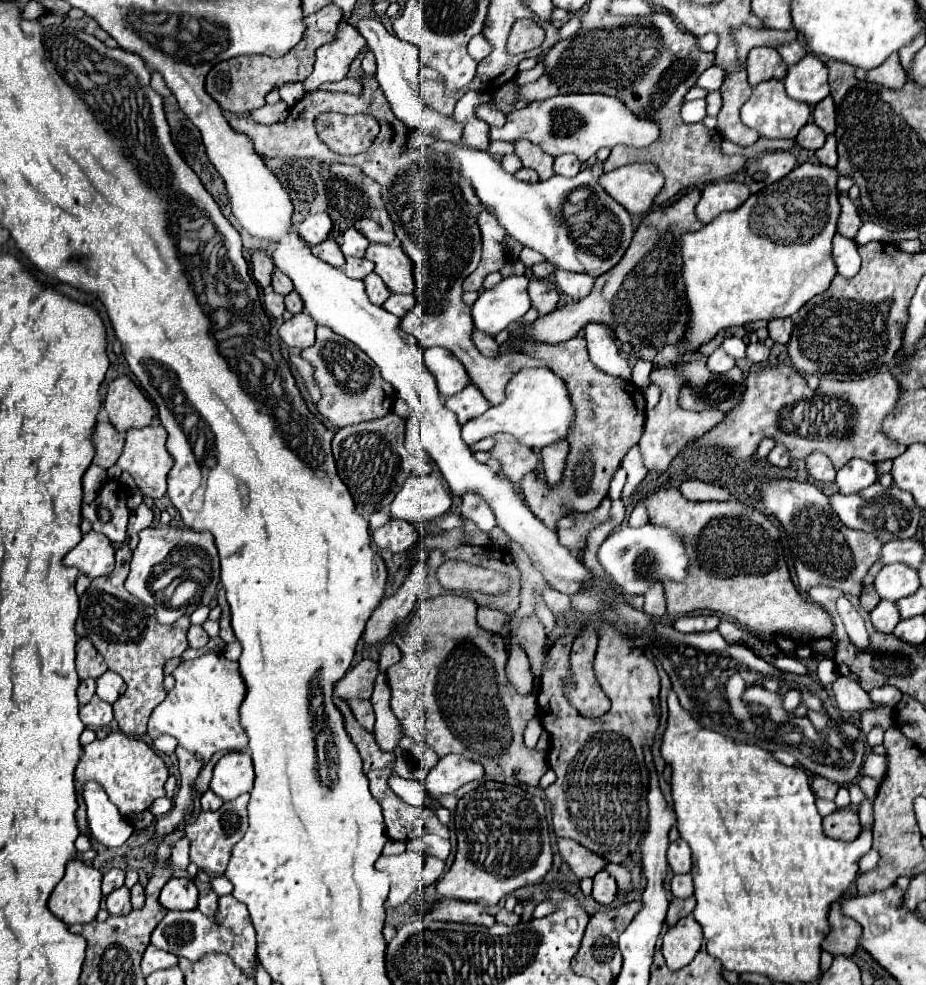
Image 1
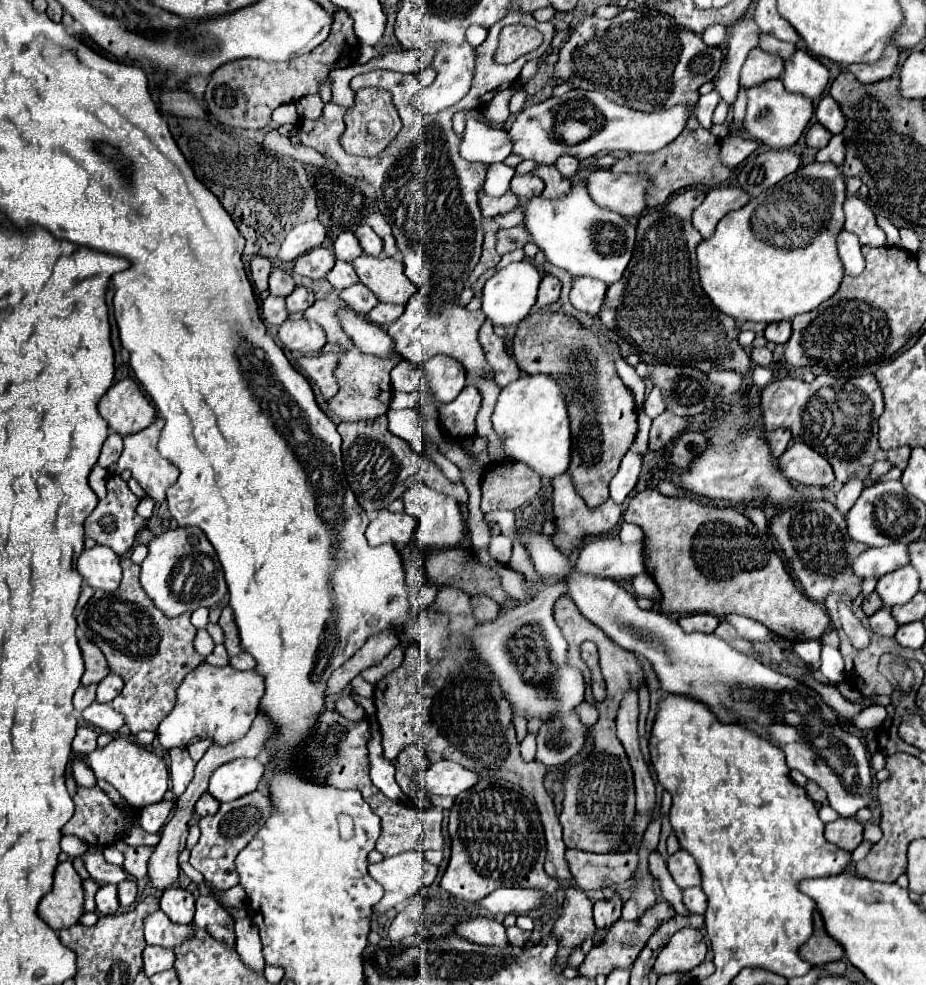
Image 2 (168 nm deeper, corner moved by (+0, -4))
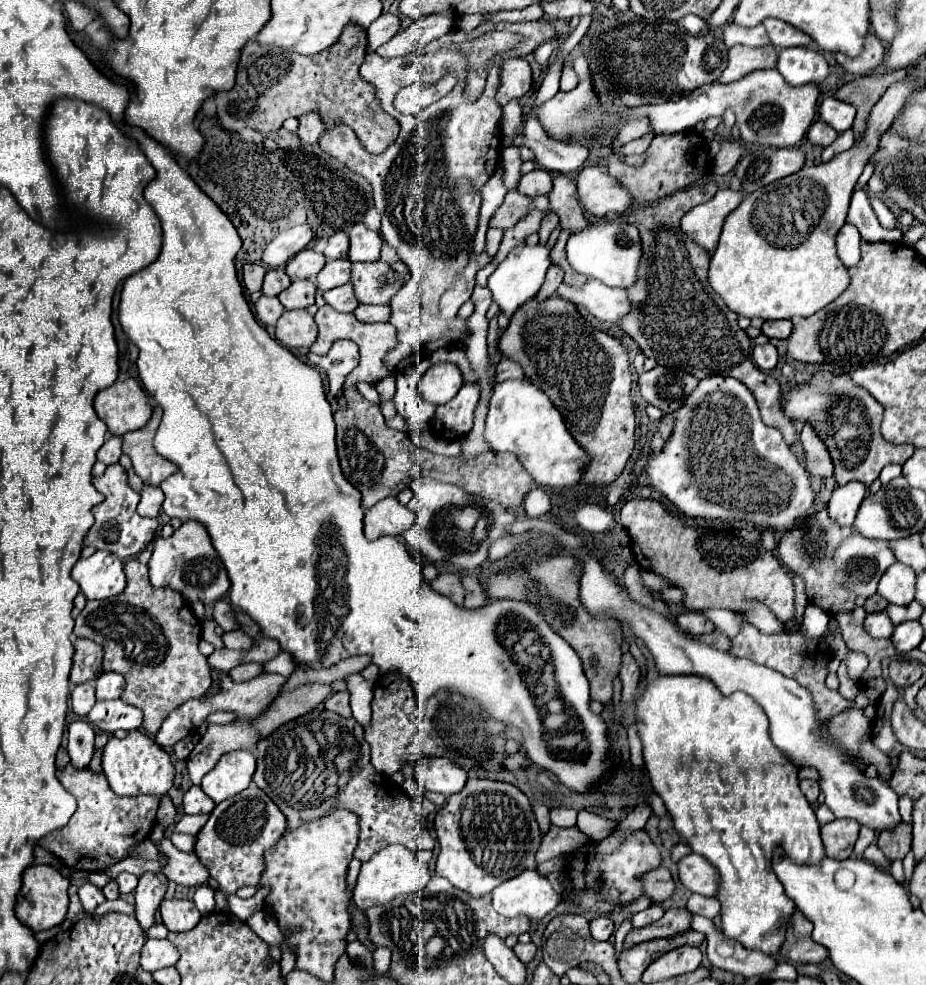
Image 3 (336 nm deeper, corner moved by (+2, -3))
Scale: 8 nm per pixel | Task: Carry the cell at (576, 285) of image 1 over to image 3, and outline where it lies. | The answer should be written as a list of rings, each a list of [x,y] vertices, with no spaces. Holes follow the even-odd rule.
[[[593,278],[579,288],[561,284],[557,294],[563,300],[569,300],[575,306],[585,308],[591,316],[595,316],[597,320],[603,320],[603,322],[617,322],[631,308],[627,292],[623,288],[605,286],[603,282],[593,280]]]

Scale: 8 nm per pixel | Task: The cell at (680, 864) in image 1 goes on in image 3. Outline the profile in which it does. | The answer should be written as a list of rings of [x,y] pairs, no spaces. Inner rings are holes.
[[[689,854],[677,862],[681,884],[697,894],[715,896],[717,890],[717,872],[715,868],[699,854]]]

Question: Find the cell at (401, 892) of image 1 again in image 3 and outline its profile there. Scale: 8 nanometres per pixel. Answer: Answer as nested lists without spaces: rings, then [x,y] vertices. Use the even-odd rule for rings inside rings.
[[[391,844],[383,850],[379,850],[371,860],[361,864],[355,894],[353,894],[353,902],[361,910],[367,910],[371,906],[387,904],[401,894],[413,894],[413,892],[425,888],[429,880],[431,880],[431,876],[429,876],[429,866],[427,864],[419,862],[417,856],[411,850],[407,850],[405,846]]]

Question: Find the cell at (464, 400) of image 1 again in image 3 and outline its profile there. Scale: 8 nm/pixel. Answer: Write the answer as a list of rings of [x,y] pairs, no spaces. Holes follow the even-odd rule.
[[[463,384],[455,398],[447,404],[437,406],[433,428],[439,434],[455,434],[465,436],[473,428],[473,414],[481,396],[479,384]]]

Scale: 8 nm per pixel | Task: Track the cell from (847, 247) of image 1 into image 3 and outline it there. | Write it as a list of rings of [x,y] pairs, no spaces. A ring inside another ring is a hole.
[[[845,224],[837,234],[837,252],[839,252],[839,258],[845,264],[845,268],[853,268],[861,260],[859,244],[861,244],[859,230],[851,224]]]

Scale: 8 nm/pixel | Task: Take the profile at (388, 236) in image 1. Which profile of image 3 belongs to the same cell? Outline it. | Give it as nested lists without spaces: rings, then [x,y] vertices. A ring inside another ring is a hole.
[[[363,222],[355,224],[351,228],[351,250],[349,260],[351,262],[375,262],[381,256],[383,238],[379,232],[369,230]]]

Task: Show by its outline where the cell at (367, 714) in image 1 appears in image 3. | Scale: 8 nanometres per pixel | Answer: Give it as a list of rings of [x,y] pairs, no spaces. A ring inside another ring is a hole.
[[[348,691],[331,694],[324,702],[324,707],[328,711],[337,712],[343,718],[352,717],[350,706],[350,694]]]

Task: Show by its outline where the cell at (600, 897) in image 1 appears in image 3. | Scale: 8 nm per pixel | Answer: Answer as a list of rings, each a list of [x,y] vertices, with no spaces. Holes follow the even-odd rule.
[[[599,914],[599,916],[595,916],[591,920],[591,936],[595,940],[609,940],[609,936],[613,934],[613,930],[615,930],[615,924],[605,914]]]

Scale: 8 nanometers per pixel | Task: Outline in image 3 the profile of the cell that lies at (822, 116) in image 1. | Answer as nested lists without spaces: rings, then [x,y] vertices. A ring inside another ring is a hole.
[[[829,96],[819,106],[819,118],[823,122],[827,122],[829,126],[833,126],[837,132],[843,132],[843,130],[851,128],[853,118],[855,118],[855,108],[849,106],[847,102],[841,102],[841,100]]]

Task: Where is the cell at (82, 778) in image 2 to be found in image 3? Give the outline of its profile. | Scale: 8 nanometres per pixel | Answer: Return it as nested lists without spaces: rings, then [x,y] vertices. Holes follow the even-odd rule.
[[[75,720],[67,726],[67,752],[71,764],[79,770],[87,768],[95,752],[95,732],[85,720]]]

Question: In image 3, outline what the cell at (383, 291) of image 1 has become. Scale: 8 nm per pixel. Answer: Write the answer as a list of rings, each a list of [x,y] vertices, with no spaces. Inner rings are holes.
[[[343,284],[343,286],[339,286],[339,288],[327,290],[327,292],[323,294],[323,298],[325,298],[325,302],[327,302],[329,306],[333,306],[333,308],[339,310],[339,312],[353,312],[353,310],[361,304],[361,302],[357,300],[355,292],[353,292],[353,286],[349,286],[349,284]]]

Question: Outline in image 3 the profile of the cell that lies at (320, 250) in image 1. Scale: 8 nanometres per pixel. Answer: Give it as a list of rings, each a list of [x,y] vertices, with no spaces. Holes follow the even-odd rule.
[[[305,248],[299,254],[295,254],[289,262],[285,272],[291,278],[307,278],[307,280],[315,280],[317,274],[323,270],[327,258],[319,252],[315,252],[313,248]]]

